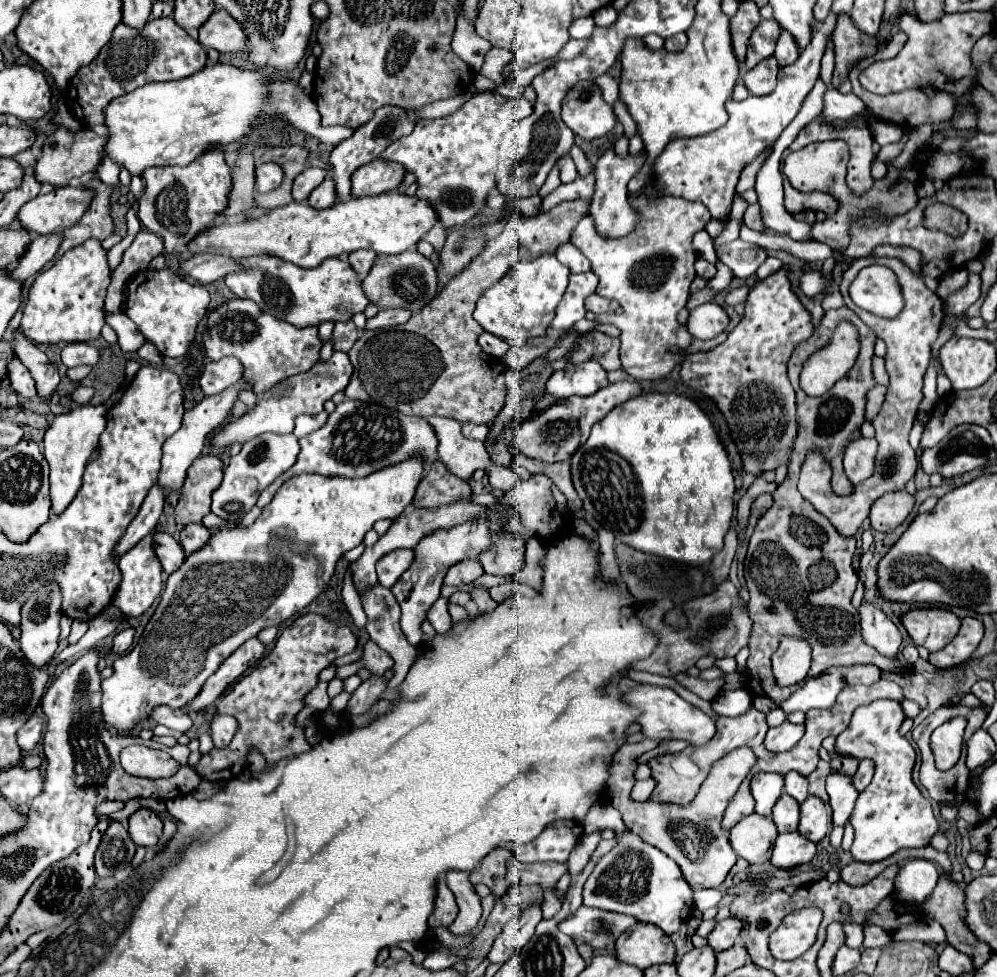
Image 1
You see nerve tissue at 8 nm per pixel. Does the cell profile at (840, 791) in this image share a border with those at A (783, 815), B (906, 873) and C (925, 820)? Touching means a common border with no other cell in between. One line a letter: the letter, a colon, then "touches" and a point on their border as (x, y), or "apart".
A: apart
B: apart
C: touches (854, 808)

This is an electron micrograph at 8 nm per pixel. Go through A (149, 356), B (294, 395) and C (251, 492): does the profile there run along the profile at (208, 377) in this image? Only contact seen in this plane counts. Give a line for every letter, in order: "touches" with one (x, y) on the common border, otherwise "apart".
A: apart
B: apart
C: apart

